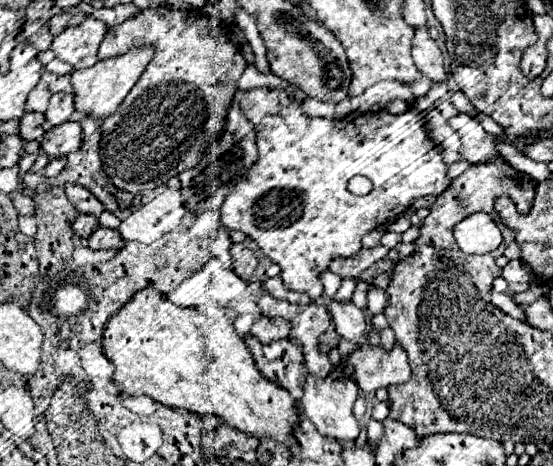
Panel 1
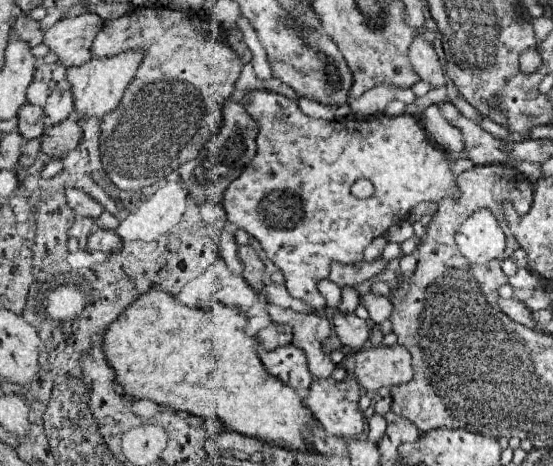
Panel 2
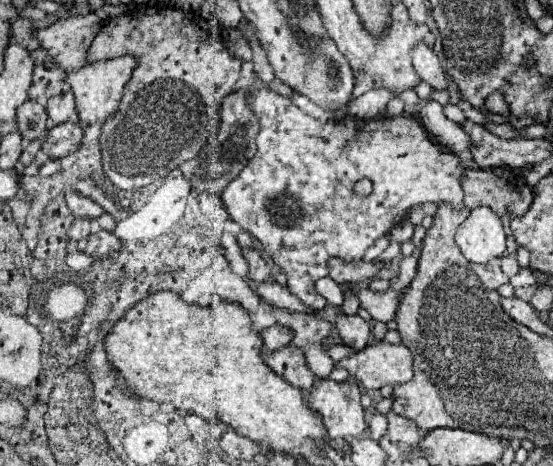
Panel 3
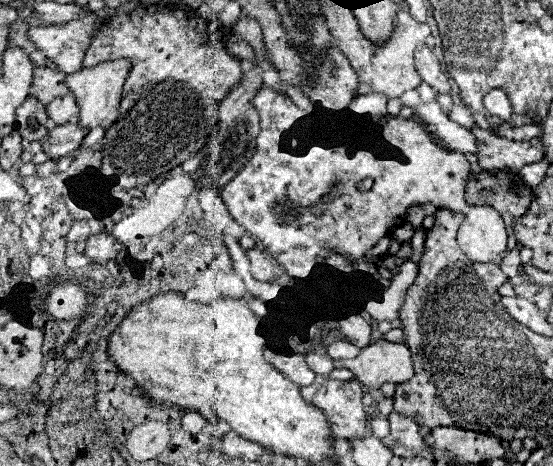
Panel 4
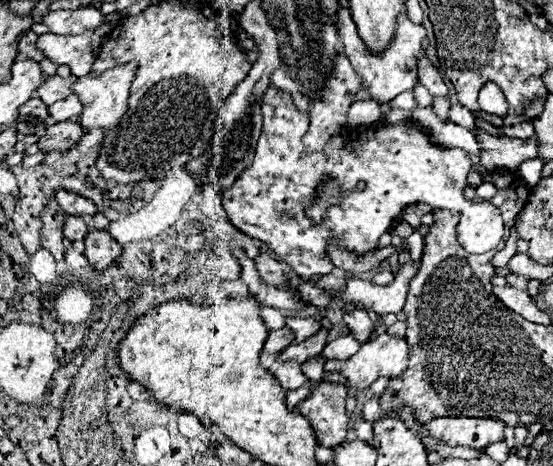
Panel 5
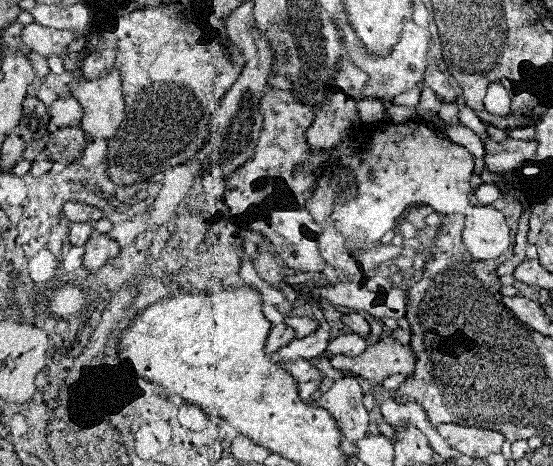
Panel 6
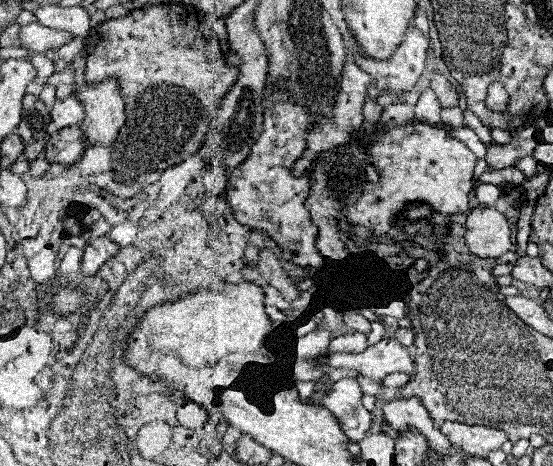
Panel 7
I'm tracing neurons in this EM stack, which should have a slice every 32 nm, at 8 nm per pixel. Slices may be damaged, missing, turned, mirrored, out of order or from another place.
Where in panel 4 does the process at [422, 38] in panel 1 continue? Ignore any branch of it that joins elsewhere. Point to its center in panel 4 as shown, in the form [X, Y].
[428, 65]

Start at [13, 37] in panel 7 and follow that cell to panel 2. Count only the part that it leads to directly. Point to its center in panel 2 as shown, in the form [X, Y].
[26, 29]

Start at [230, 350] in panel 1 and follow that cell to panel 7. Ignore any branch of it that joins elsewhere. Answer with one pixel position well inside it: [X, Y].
[208, 345]

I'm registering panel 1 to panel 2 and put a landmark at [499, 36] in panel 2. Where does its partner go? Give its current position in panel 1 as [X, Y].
[503, 35]

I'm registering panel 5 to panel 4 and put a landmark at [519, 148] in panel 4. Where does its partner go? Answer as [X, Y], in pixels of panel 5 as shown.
[518, 146]

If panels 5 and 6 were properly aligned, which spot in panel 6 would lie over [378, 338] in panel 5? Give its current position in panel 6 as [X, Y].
[380, 342]

